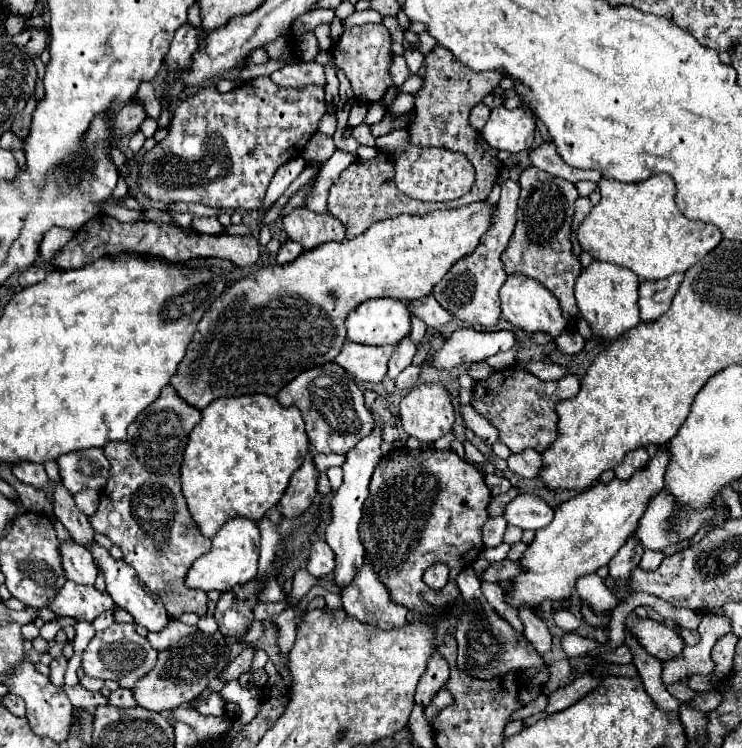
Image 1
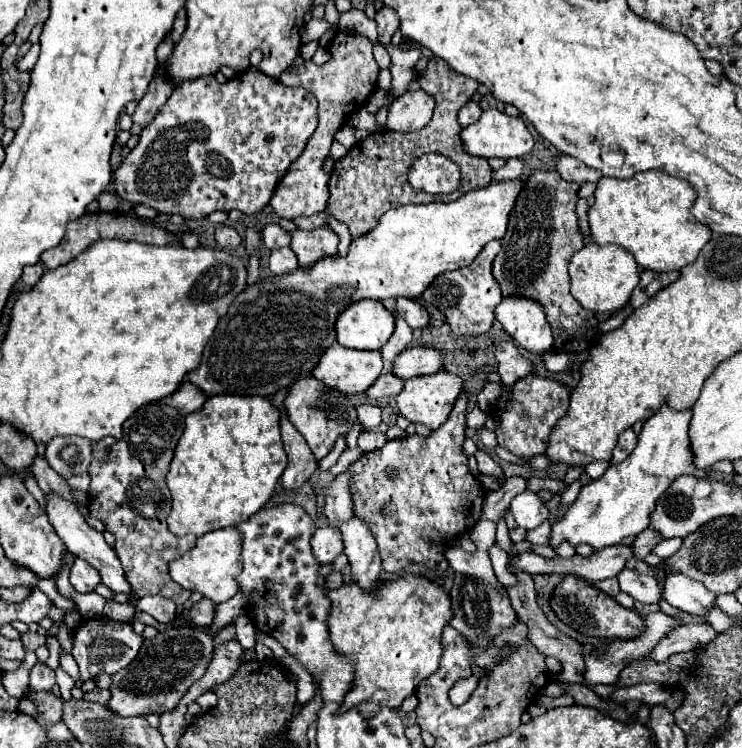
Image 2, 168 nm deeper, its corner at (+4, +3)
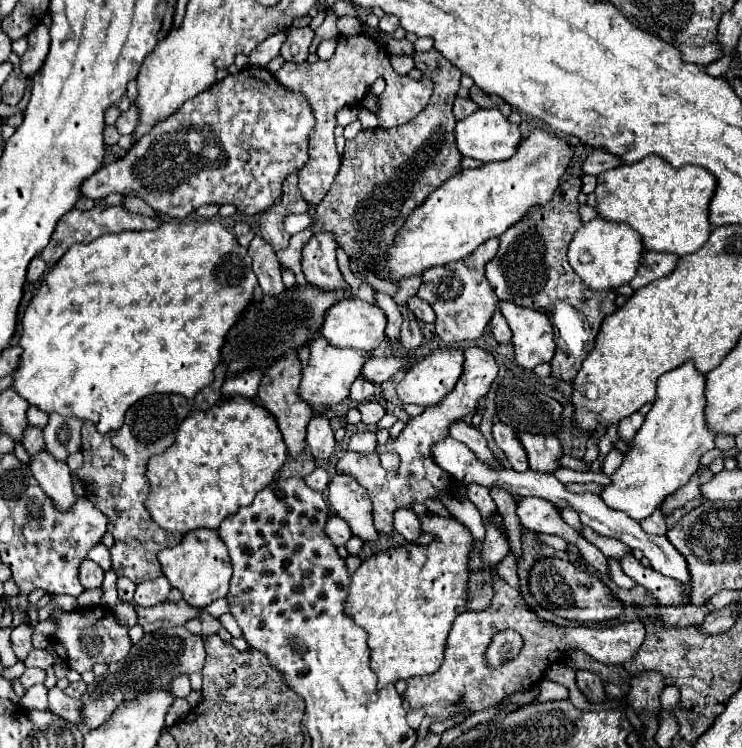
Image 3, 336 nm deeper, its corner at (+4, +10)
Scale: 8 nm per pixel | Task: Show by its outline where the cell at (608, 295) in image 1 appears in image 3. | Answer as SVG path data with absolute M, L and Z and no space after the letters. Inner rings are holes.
M596 216L594 220L582 224L580 232L574 234L574 240L570 242L568 248L568 260L574 272L594 290L610 290L618 288L622 284L628 284L632 276L636 276L640 256L642 256L642 238L636 230L632 230L624 222L610 222L610 220L600 220Z

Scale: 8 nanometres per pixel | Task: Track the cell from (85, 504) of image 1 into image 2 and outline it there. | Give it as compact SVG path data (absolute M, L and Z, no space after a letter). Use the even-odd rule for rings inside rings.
M84 473L84 475L74 475L68 479L68 485L74 489L74 491L82 491L82 493L88 493L88 487L90 487L90 475Z

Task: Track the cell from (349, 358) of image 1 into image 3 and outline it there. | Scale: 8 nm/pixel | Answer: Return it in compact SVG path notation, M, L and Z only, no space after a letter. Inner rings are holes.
M316 338L310 346L310 362L302 370L298 396L312 408L318 404L324 404L324 406L332 406L332 402L340 404L342 400L348 398L350 384L356 378L360 378L360 368L364 366L364 360L368 360L368 352L332 348L324 338Z

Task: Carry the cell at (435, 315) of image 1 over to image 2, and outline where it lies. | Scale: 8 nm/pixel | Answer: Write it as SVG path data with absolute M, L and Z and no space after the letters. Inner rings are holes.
M396 299L396 315L402 317L412 329L422 329L428 325L428 309L412 299Z

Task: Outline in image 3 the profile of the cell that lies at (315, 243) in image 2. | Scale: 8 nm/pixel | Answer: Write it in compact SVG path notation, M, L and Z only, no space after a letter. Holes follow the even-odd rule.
M314 234L302 250L302 272L306 280L314 286L320 286L324 292L350 288L338 270L336 248L338 244L332 240L332 236Z

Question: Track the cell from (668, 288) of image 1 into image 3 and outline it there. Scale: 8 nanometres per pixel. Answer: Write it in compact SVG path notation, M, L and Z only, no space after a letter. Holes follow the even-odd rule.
M644 250L642 258L644 264L638 268L638 274L630 280L630 286L634 290L670 274L674 268L676 268L676 262L680 260L678 256L674 254L668 254L668 252L654 252L654 250Z

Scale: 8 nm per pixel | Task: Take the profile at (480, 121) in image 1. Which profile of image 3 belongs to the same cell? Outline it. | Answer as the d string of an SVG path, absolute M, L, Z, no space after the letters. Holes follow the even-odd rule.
M456 98L456 100L454 100L454 108L452 108L452 112L454 112L456 120L462 120L462 118L470 116L470 114L476 112L476 110L478 110L478 106L476 106L470 98Z

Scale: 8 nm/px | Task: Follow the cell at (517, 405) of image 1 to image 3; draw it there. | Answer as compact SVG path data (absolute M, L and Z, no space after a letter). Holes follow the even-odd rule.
M518 434L520 442L528 452L528 462L532 470L540 470L552 474L560 468L558 460L562 458L562 446L556 436L534 436L534 434Z

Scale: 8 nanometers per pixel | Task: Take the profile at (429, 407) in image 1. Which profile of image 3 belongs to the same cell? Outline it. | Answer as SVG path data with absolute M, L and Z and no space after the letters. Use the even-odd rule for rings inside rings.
M442 348L434 350L426 358L414 362L404 380L398 384L398 398L402 404L422 404L422 406L434 406L444 400L446 394L450 394L462 374L462 364L464 364L464 352L460 348Z

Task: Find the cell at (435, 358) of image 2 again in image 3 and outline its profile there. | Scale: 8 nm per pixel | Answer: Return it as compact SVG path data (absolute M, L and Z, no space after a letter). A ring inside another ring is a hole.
M390 354L390 356L384 356L384 358L372 356L364 362L360 376L364 380L380 386L382 382L390 380L398 372L398 368L402 368L402 364L404 364L404 360L402 360L400 354Z

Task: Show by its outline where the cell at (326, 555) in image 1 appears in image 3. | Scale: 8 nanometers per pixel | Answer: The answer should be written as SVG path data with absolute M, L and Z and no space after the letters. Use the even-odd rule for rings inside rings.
M330 516L328 524L326 524L326 532L336 546L344 546L352 538L350 526L340 516Z

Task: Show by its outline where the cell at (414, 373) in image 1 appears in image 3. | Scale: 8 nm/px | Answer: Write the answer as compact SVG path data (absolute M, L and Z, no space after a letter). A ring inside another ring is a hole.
M356 380L352 386L350 386L350 398L354 402L366 402L374 396L374 384L366 384L366 380Z

